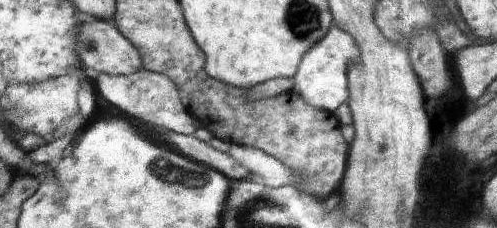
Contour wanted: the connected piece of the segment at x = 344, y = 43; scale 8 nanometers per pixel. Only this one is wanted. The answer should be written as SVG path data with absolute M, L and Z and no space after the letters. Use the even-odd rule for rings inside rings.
M332 26L329 33L303 56L295 74L295 86L291 92L298 94L305 103L325 112L333 113L348 100L346 71L358 61L358 49L354 39Z

